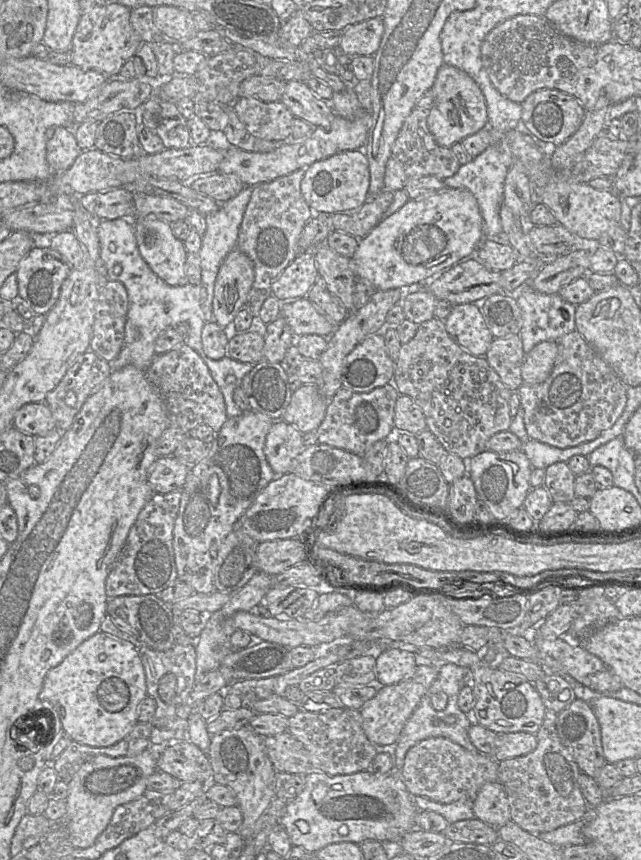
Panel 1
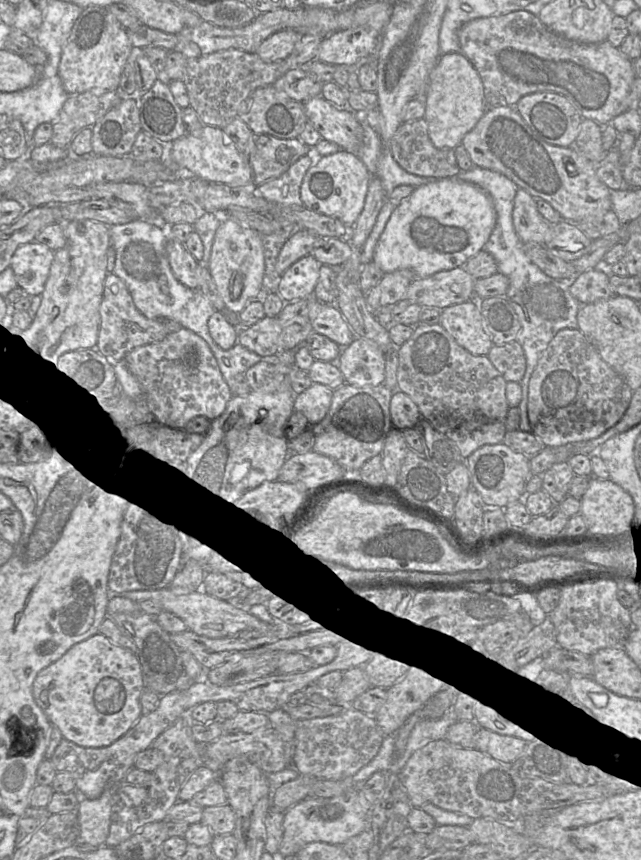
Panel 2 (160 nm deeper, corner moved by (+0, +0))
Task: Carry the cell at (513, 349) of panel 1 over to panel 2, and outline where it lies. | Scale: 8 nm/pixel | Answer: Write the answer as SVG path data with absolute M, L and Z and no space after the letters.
M518 341L493 345L487 356L507 383L520 383L523 379L526 372L526 357Z

